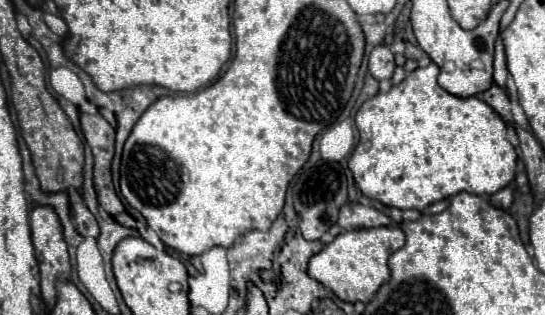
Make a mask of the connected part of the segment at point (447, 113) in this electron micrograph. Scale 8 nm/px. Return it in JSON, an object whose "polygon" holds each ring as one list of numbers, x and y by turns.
{"polygon":[[435,63,415,69,387,93,377,93,367,99,355,115,359,145,349,159,349,169,359,191,385,207,425,209,427,205,453,197,461,191,487,197,515,179,517,153,507,141,507,127,503,119,479,97,461,99,449,95,437,85,437,75,439,67]]}

